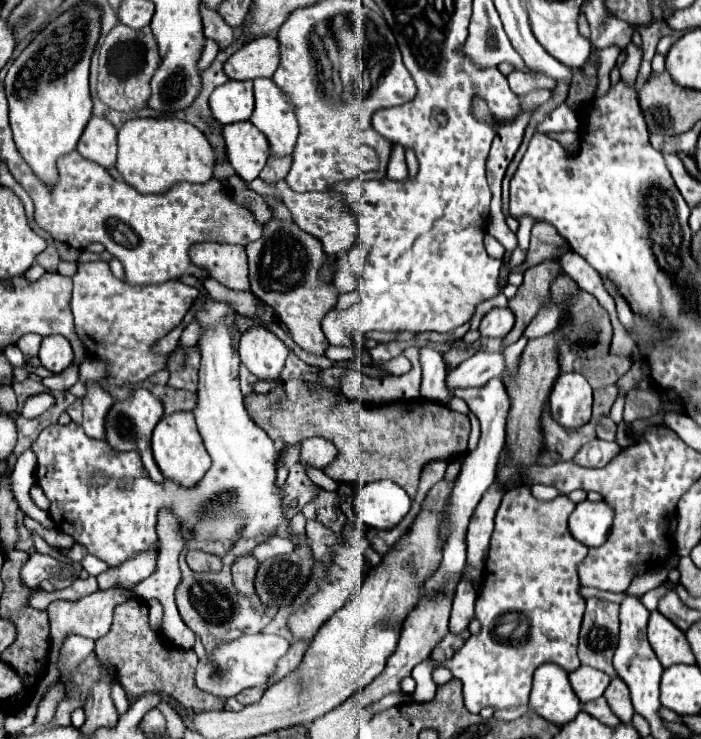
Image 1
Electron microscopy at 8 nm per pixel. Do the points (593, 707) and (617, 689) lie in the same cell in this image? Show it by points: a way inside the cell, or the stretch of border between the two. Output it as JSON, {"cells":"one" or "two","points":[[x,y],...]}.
{"cells":"two","points":[[604,695],[614,714],[620,718],[621,723]]}

